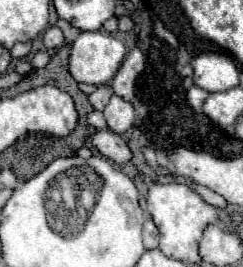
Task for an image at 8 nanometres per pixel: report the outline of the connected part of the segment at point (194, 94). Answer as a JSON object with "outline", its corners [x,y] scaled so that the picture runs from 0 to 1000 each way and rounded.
{"outline":[[[782,326],[774,341],[765,341],[765,378],[774,378],[774,393],[798,408],[798,416],[815,416],[823,408],[823,393],[840,386],[840,371],[856,363],[856,348],[840,341],[840,333],[823,333],[823,326]]]}

